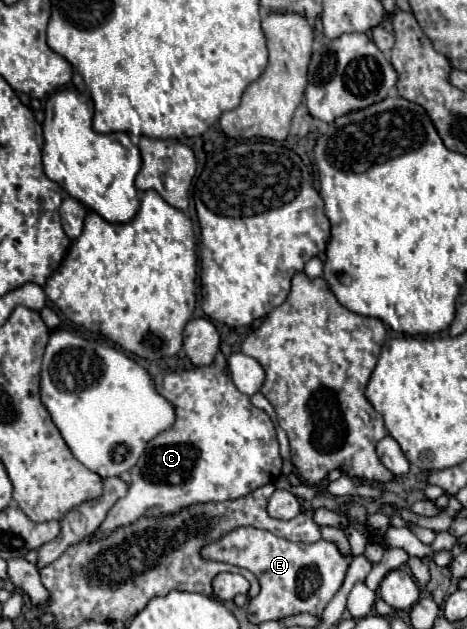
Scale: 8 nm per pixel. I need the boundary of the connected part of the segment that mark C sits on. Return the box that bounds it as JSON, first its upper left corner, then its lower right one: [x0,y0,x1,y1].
[96,352,282,536]

